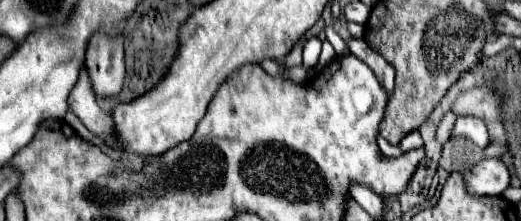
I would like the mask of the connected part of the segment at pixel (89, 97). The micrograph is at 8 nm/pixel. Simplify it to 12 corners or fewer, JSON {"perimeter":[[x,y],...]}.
{"perimeter":[[86,65],[68,107],[112,147],[112,119],[96,105]]}

